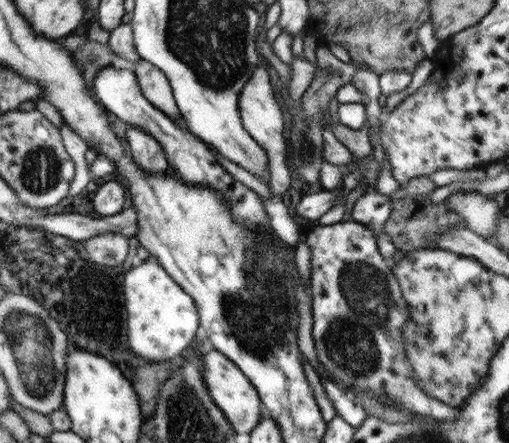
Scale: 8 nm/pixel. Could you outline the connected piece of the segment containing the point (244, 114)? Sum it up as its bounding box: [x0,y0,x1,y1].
[238,63,293,195]

